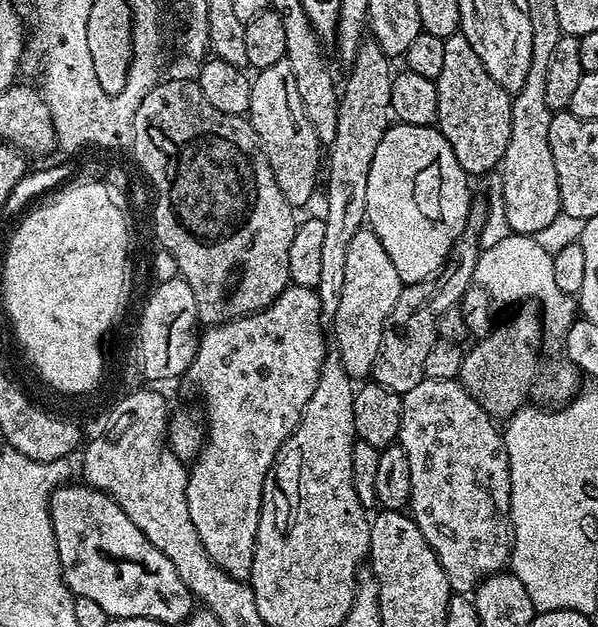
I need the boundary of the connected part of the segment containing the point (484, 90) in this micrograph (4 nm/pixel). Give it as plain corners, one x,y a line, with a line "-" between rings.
454,33
444,39
446,57
442,63
442,72
435,78
438,92
438,116
436,126
441,138
448,141
448,146
454,148
456,162
462,164
465,175
488,174
492,169
499,167
504,160
506,144
510,144
510,116
512,115
512,99
500,85
482,68
482,60
478,60
478,52
470,48
470,40
462,33

